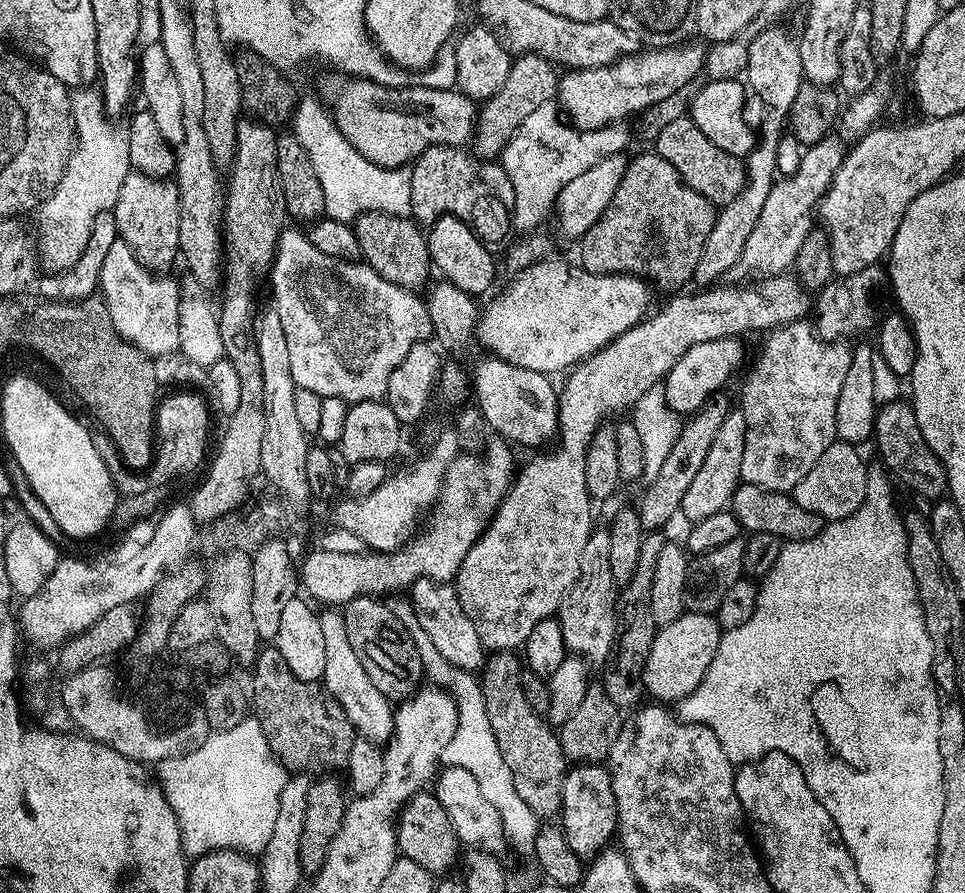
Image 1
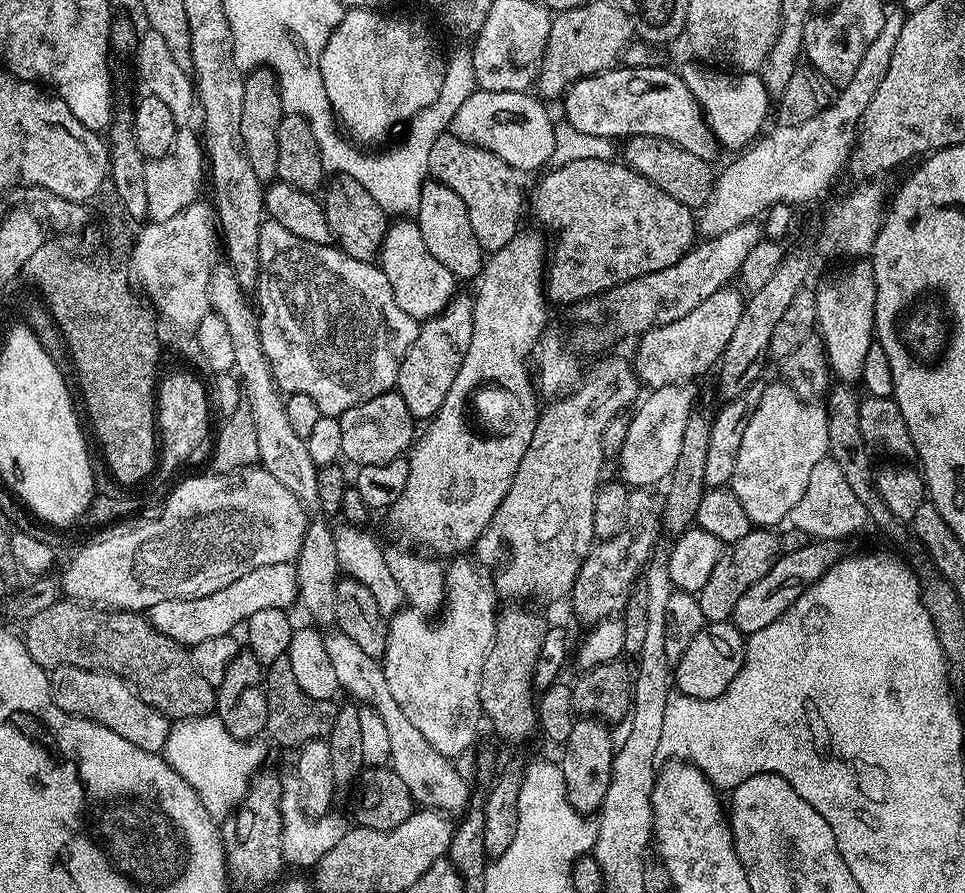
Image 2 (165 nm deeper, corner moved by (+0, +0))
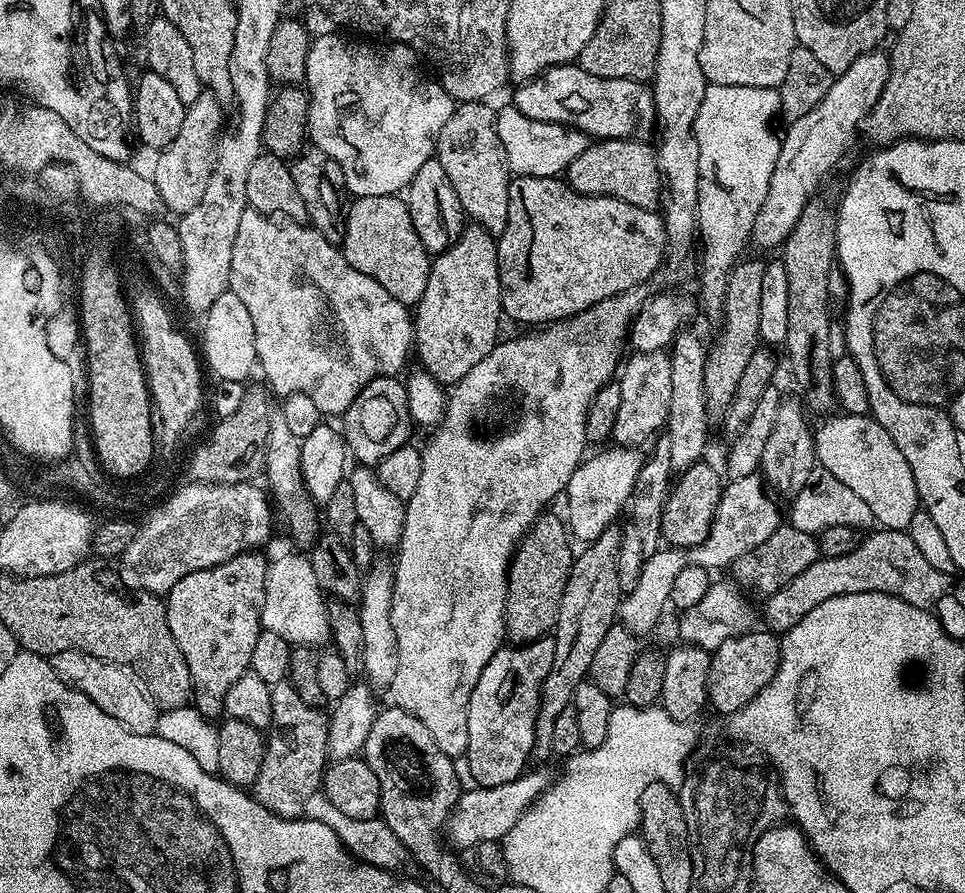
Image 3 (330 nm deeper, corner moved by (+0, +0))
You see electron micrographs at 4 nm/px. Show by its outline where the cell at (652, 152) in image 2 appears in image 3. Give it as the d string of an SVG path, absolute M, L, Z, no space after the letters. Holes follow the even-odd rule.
M640 138L627 140L596 140L589 143L586 150L574 162L570 162L566 173L566 183L575 192L581 192L587 196L609 196L618 198L622 202L630 202L630 206L642 206L655 209L661 203L662 193L666 185L663 176L660 175L660 163L656 157L656 148L653 145L643 144Z

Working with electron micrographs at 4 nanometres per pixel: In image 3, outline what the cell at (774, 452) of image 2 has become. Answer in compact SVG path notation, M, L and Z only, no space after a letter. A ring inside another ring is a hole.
M759 475L728 480L721 487L718 510L704 541L687 551L664 546L645 559L642 574L638 576L634 590L623 593L618 613L619 623L628 628L630 634L634 634L637 638L650 635L659 626L660 615L663 614L664 607L666 609L669 607L674 580L678 578L678 574L682 574L684 568L693 564L709 570L731 569L732 563L742 558L742 554L762 546L762 542L766 542L766 538L774 534L774 530L782 527L780 512L776 509L775 502L777 503Z

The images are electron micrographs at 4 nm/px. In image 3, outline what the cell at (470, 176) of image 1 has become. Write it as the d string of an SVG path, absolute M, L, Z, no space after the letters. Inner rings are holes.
M479 100L457 103L446 126L442 126L442 134L438 134L434 158L442 162L442 170L446 170L446 178L450 178L454 194L458 194L465 217L498 238L506 230L506 218L510 214L513 173L508 167L502 138L498 138L498 113L490 105Z

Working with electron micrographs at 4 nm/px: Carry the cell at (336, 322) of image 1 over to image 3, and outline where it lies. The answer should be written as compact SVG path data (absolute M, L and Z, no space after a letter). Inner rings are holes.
M249 207L242 214L242 219L238 222L238 235L234 237L234 250L230 254L228 287L230 291L242 298L243 305L247 307L247 313L250 314L254 324L256 359L259 371L264 371L264 376L268 379L264 379L267 387L280 398L299 392L306 394L306 398L311 398L314 406L318 406L318 410L325 417L339 417L374 378L396 376L400 374L400 371L403 373L405 371L404 363L407 362L408 356L410 360L410 353L414 348L414 316L409 305L398 302L398 298L394 298L394 294L389 294L383 286L378 286L378 282L374 282L374 278L362 274L362 270L354 270L354 266L350 266L346 262L343 251L337 245L330 243L316 228L285 222L280 218L263 216L261 212L255 212L253 208Z

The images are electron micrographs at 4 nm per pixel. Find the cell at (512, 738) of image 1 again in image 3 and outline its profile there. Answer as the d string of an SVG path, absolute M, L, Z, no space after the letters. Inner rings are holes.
M541 514L520 540L508 567L508 593L504 603L504 630L513 645L529 644L549 635L555 629L562 590L566 590L572 569L573 541L565 521Z

